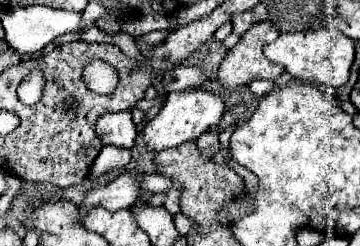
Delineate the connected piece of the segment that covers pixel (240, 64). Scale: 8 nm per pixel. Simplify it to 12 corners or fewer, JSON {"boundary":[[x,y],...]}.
{"boundary":[[271,22],[253,24],[227,50],[219,82],[227,88],[275,80],[283,66],[263,56],[277,40]]}

